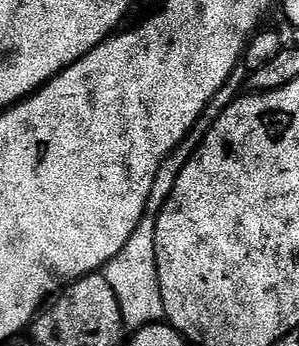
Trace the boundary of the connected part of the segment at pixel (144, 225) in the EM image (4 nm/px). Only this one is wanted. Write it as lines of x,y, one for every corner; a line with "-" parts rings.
240,66
236,70
232,70
228,82
224,86
220,86
216,98
212,98
212,102
208,102
204,114
198,119
198,125
191,130
189,138
179,148
175,148
172,155
162,161
160,170
156,174
156,182
152,182
152,194
146,203
146,214
142,217
140,226
136,226
132,238
128,238
124,250
120,250
120,254
116,254
116,258
112,258
106,263
104,275
108,286
112,286
112,290
116,294
118,305
120,306
120,314
122,315
122,322
127,329
130,327
130,330
137,330
148,327
150,324
159,323
166,315
164,302
160,294
158,263
156,262
156,234
154,231
156,230
158,212
166,205
166,199
172,194
180,170
190,160
190,157
194,155
195,142
201,141
207,130
210,129
210,125
218,121
218,115
231,102
243,95
247,84
248,73
245,67

